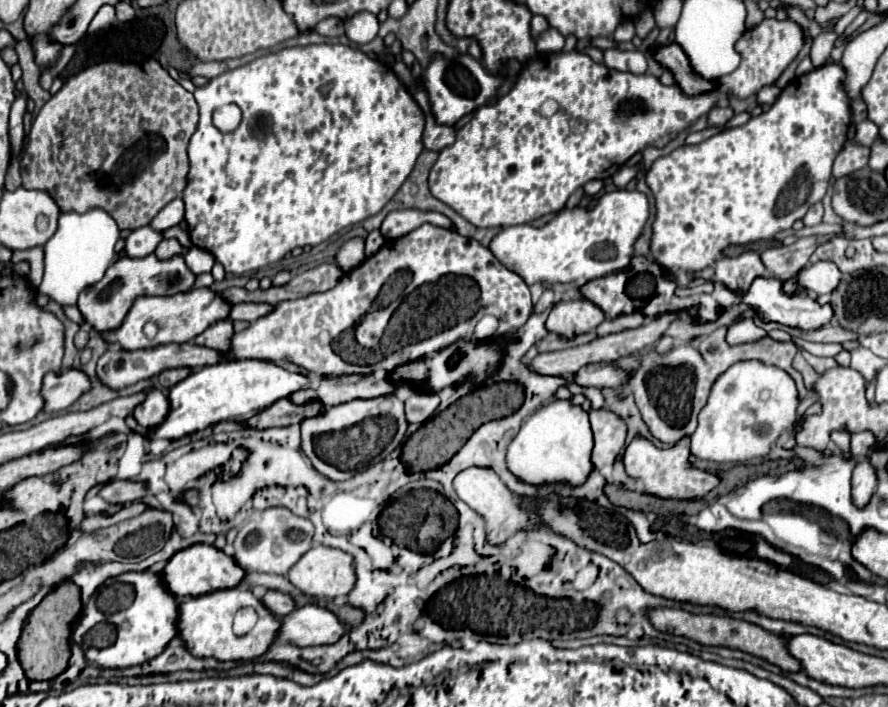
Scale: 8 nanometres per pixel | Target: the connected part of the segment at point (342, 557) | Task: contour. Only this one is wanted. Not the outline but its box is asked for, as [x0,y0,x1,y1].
[286,546,356,598]

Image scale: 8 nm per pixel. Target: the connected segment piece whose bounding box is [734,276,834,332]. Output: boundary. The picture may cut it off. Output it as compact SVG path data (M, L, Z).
M756 278L752 282L752 286L742 294L738 296L734 292L734 304L746 304L750 308L754 308L758 314L760 314L760 320L762 322L778 322L778 324L784 324L784 326L790 326L790 328L798 328L802 332L810 332L810 330L818 330L826 324L832 322L832 306L830 304L818 304L816 298L810 298L804 290L796 290L794 294L786 294L782 290L782 280L776 280L776 278Z

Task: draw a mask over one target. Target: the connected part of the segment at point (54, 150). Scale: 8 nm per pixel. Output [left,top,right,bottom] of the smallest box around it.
[20,60,198,230]

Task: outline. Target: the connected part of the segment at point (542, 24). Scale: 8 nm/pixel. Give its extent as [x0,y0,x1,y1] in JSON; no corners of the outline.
[530,16,548,38]

